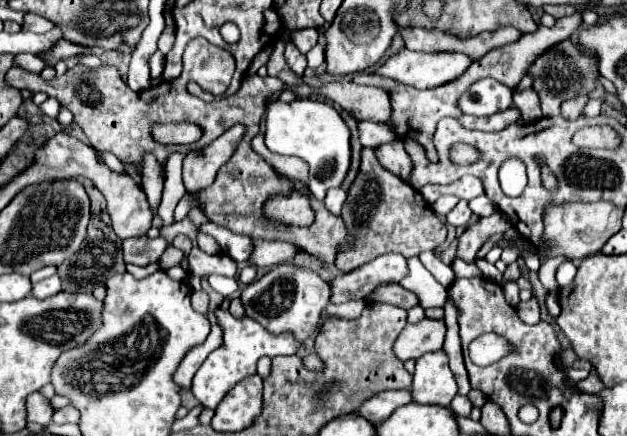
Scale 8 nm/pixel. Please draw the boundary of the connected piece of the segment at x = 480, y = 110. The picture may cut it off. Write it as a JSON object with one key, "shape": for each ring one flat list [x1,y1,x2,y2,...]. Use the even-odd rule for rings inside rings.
{"shape":[[491,78,475,82,459,98,459,108,463,110,463,114,473,116,491,116,507,110,511,104,513,104,513,90]]}

